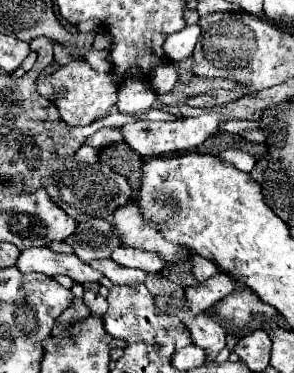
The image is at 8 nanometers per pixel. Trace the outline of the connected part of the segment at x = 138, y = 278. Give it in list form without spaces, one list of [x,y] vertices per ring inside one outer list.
[[[110,258],[96,260],[92,266],[98,268],[108,280],[112,280],[114,284],[120,284],[120,286],[136,286],[136,284],[146,282],[146,278],[150,276],[148,272],[142,272],[136,268],[122,268],[118,264],[114,264]]]

